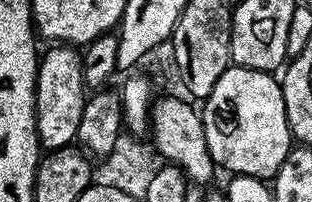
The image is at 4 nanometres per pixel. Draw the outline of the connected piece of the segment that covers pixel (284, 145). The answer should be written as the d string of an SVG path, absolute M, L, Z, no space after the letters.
M234 65L227 67L225 73L217 77L217 85L213 85L213 93L209 93L209 97L202 104L201 114L205 141L209 145L209 153L213 157L215 166L231 171L227 173L232 176L248 175L264 181L274 180L285 157L293 150L291 126L285 113L283 84L272 72Z

